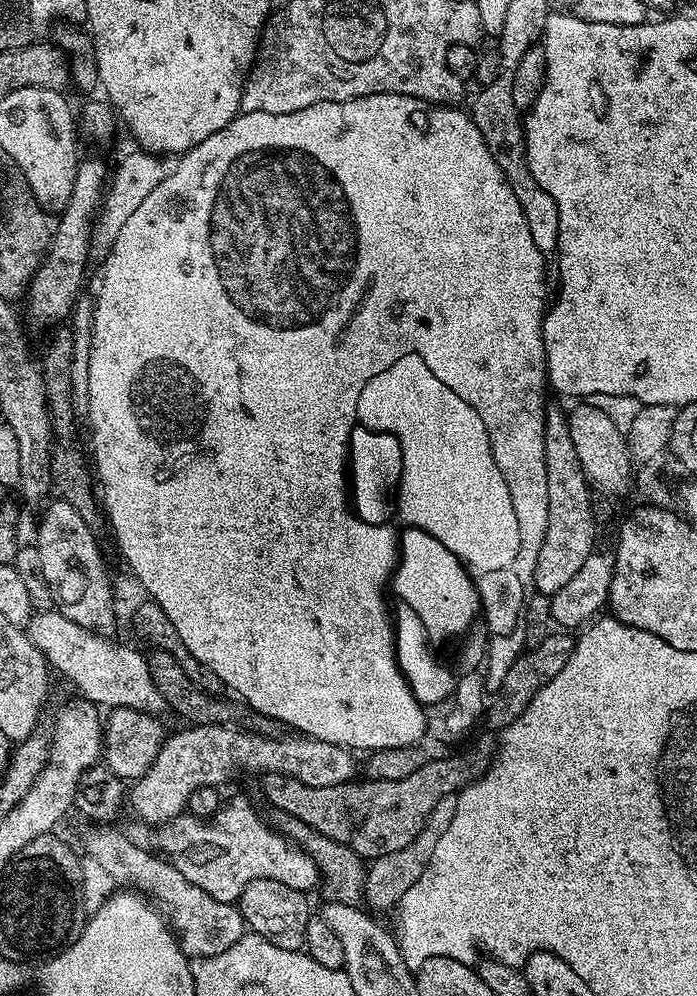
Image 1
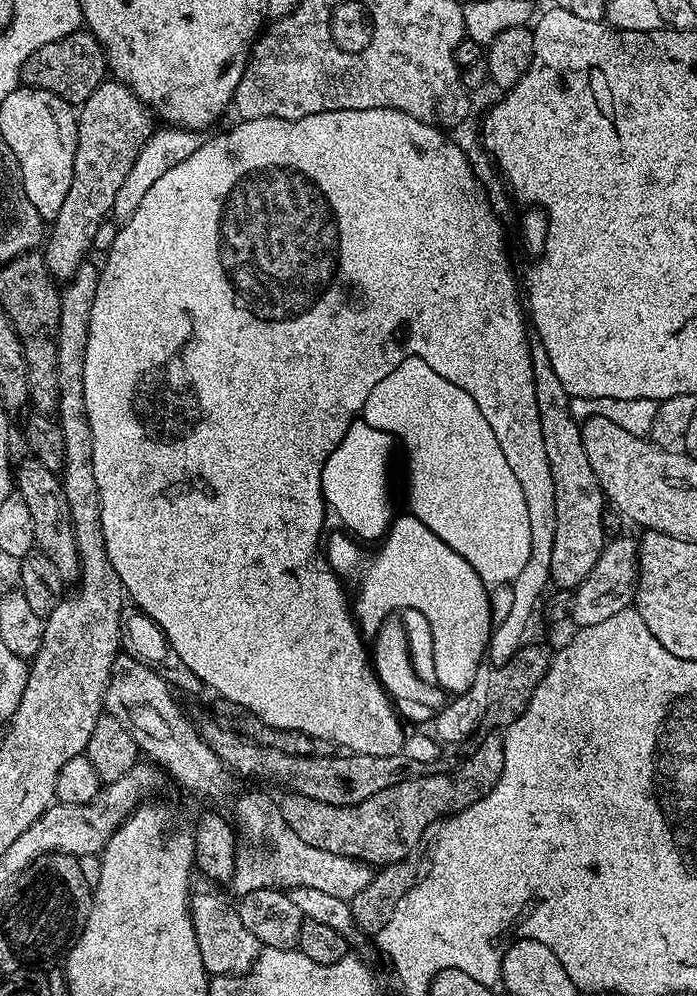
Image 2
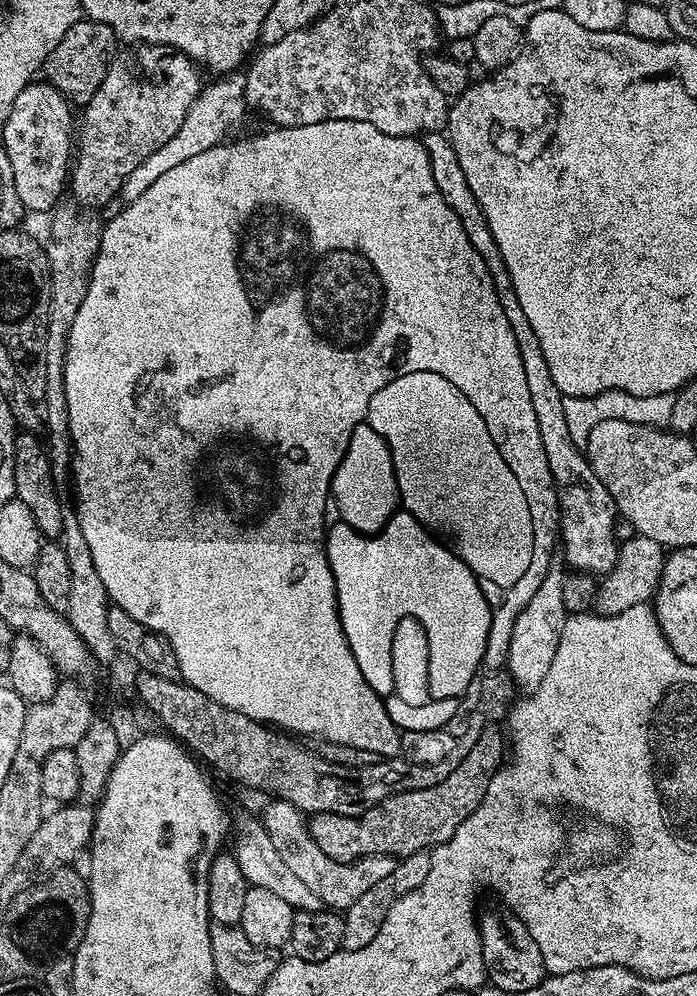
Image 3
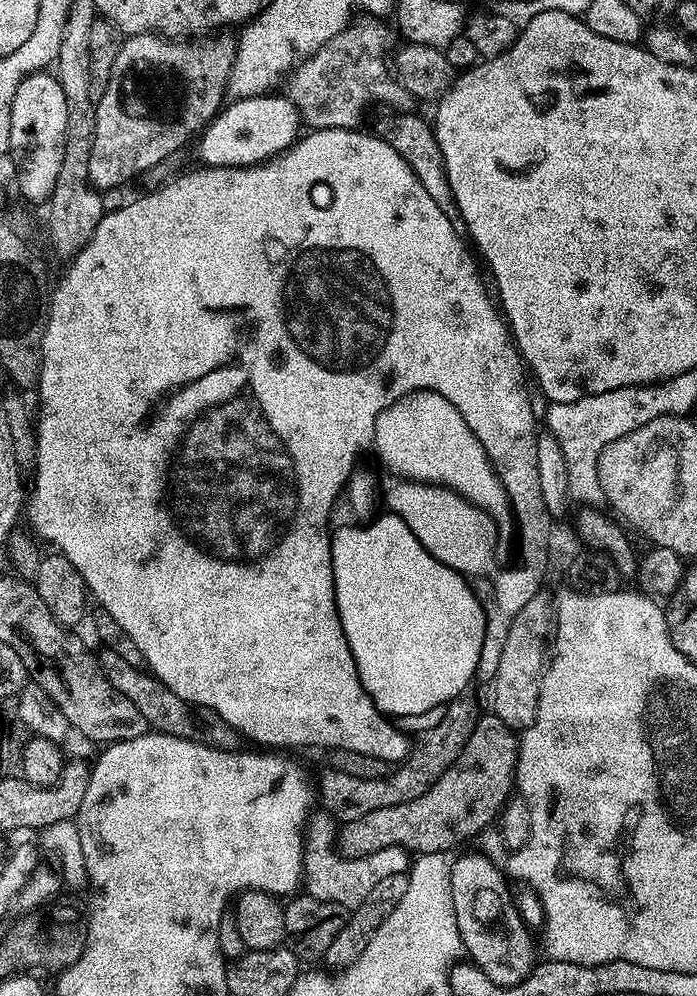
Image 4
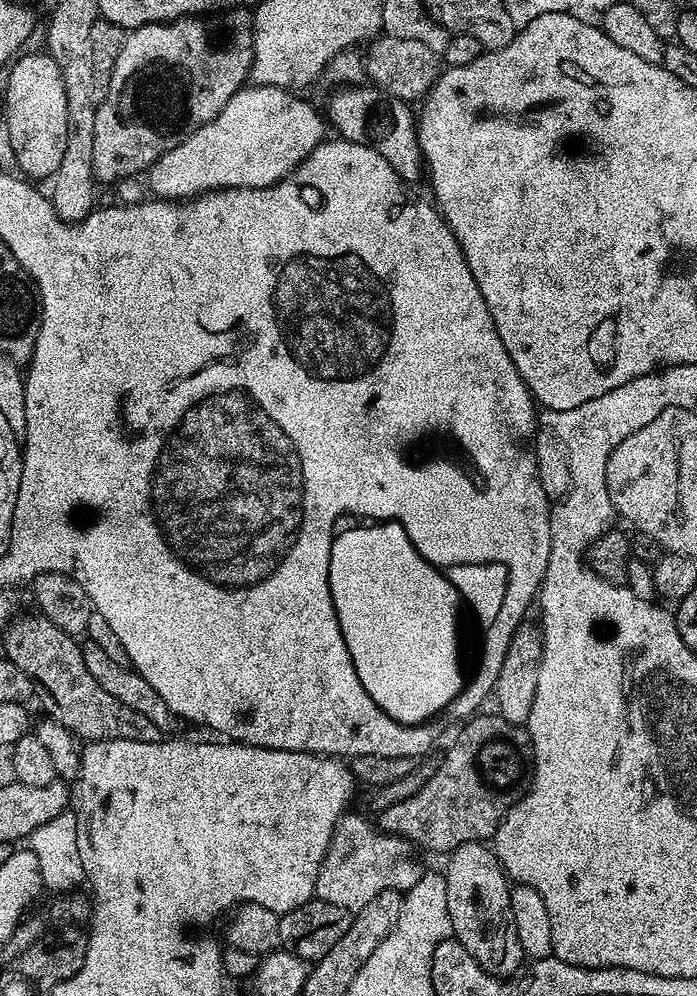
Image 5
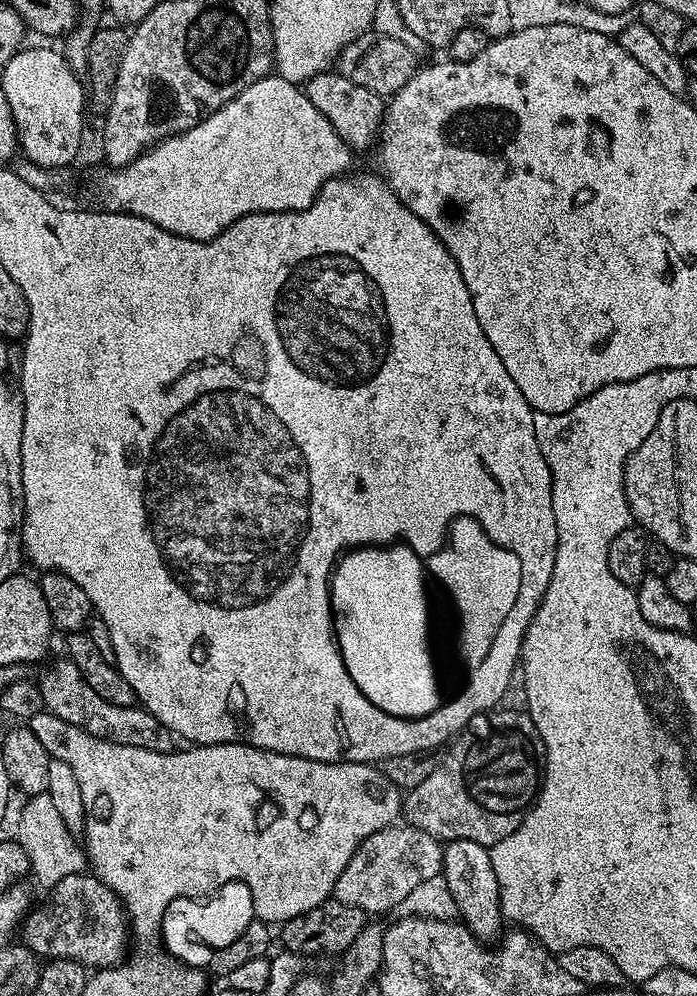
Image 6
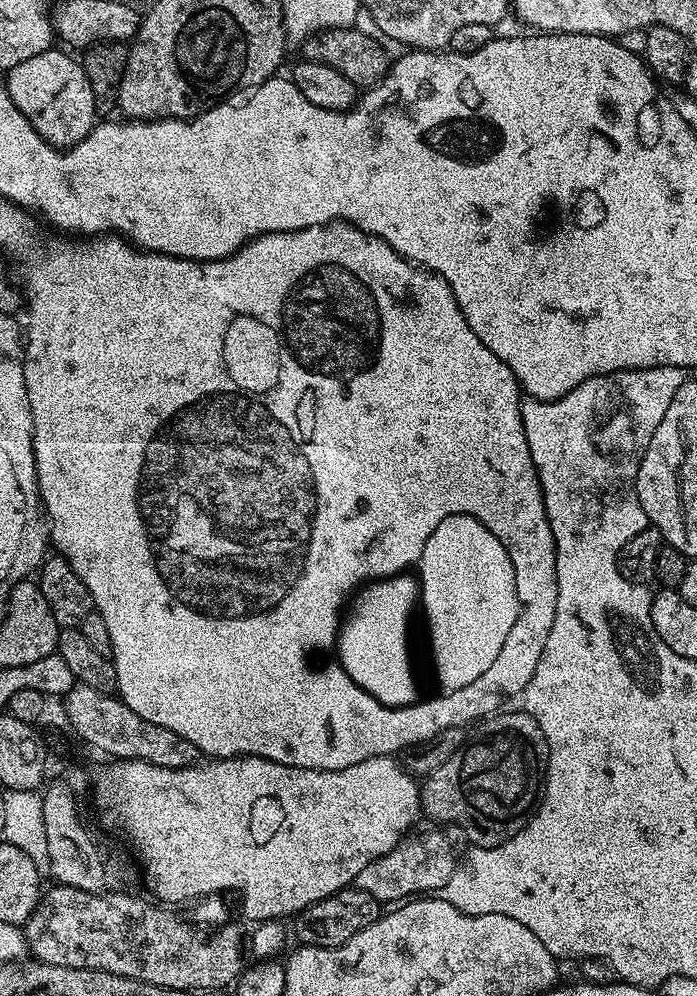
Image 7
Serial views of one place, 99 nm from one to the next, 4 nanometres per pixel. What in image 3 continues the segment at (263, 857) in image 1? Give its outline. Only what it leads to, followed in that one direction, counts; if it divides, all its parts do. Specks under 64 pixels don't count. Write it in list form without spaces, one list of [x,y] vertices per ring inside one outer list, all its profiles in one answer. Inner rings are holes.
[[[279,798],[271,802],[273,804],[266,805],[264,812],[262,811],[264,829],[270,834],[278,854],[282,854],[286,866],[290,866],[290,870],[294,870],[294,874],[298,874],[298,878],[302,878],[302,882],[306,882],[306,886],[310,886],[310,890],[318,894],[321,905],[329,909],[346,910],[354,906],[354,902],[358,902],[358,898],[362,898],[362,894],[366,894],[370,886],[382,882],[382,878],[388,877],[398,863],[395,856],[364,856],[360,860],[353,860],[351,864],[338,862],[322,854],[318,842],[310,838],[305,813]]]

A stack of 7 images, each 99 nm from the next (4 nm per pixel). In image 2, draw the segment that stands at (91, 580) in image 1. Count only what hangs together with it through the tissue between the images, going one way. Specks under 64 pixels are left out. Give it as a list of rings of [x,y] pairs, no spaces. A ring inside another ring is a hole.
[[[33,456],[26,458],[20,466],[17,465],[14,484],[32,515],[35,545],[50,558],[52,565],[56,565],[61,581],[75,581],[80,574],[80,555],[77,552],[77,542],[74,541],[73,522],[70,519],[63,481],[57,473],[47,470],[37,458]]]

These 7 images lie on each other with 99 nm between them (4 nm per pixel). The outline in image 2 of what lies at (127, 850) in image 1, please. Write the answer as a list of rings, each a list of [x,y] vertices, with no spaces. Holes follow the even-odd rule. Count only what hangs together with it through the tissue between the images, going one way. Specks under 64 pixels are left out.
[[[200,892],[191,897],[190,907],[192,909],[192,921],[194,922],[194,930],[198,938],[198,954],[202,954],[202,966],[209,977],[214,976],[230,976],[233,974],[243,974],[249,972],[256,959],[260,957],[260,949],[262,945],[258,942],[258,938],[254,938],[254,934],[250,934],[250,930],[246,930],[246,926],[242,926],[242,918],[235,903],[227,904],[224,900],[219,900],[212,892]]]

